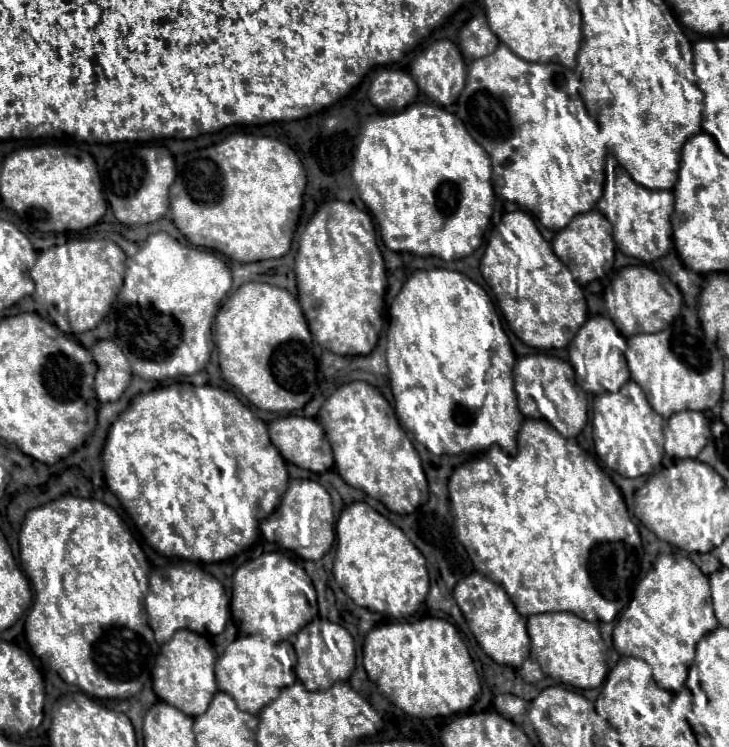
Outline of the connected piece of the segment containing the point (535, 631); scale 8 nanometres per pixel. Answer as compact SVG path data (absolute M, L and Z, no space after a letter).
M546 612L528 616L528 634L532 640L530 656L540 664L542 672L554 678L558 684L586 690L598 688L608 674L604 658L604 642L600 638L598 624L586 622L570 612Z

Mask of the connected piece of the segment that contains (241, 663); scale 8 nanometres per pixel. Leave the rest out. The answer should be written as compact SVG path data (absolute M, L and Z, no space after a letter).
M258 634L235 639L216 662L218 690L230 694L240 710L248 714L258 714L266 704L270 704L272 700L276 700L276 696L280 696L282 688L296 682L294 674L296 654L288 640L268 644Z

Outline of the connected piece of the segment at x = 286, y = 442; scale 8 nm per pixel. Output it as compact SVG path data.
M294 414L282 415L268 424L268 432L272 444L280 450L286 462L292 462L310 472L326 472L333 467L332 449L324 438L324 430L318 420Z

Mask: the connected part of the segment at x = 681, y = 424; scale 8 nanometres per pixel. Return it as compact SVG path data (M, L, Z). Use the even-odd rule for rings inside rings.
M692 410L672 414L664 436L670 458L696 458L710 440L710 418L704 412Z

